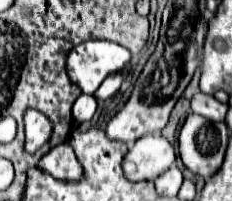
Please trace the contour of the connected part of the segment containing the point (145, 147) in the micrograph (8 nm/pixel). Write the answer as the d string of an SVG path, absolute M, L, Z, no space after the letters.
M162 135L140 137L126 153L122 169L130 181L154 181L176 161L176 149Z

